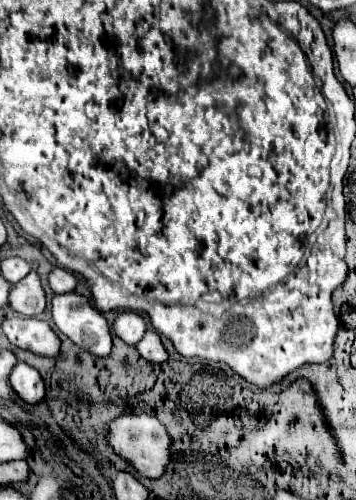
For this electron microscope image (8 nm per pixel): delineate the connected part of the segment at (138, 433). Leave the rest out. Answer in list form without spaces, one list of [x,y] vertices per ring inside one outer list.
[[[126,412],[108,424],[106,440],[116,456],[120,456],[124,462],[134,466],[138,478],[156,480],[164,474],[168,460],[170,460],[170,438],[166,434],[166,428],[158,422],[158,418],[154,418],[146,412],[142,412],[142,414]]]

